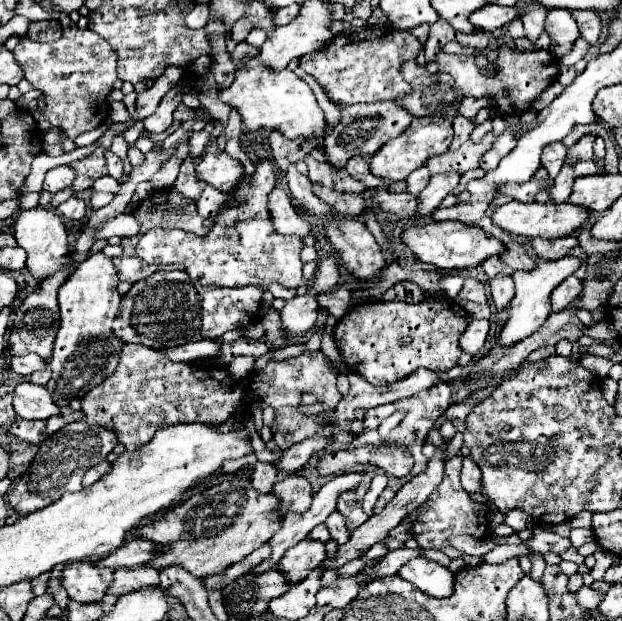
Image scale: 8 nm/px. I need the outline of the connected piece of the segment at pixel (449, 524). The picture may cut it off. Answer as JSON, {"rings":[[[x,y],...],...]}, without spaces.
{"rings":[[[454,456],[446,462],[444,480],[432,492],[432,496],[418,508],[418,518],[414,522],[414,534],[412,536],[416,538],[420,548],[440,550],[450,558],[462,557],[467,566],[476,566],[482,562],[482,557],[462,554],[448,544],[448,538],[456,536],[456,534],[468,534],[474,538],[484,538],[490,532],[490,528],[488,528],[488,506],[474,502],[470,498],[470,494],[462,488],[460,470],[462,470],[462,456]]]}

